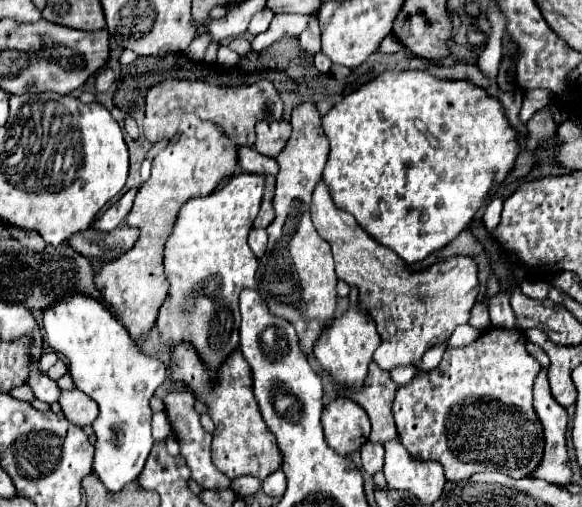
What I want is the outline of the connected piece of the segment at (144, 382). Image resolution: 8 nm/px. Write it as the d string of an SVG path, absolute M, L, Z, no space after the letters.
M71 297L53 305L45 311L43 329L49 345L69 359L75 387L99 405L99 415L93 421L93 471L109 491L121 491L123 485L139 477L153 447L149 399L167 379L167 369L159 359L145 355L127 329L91 297Z

